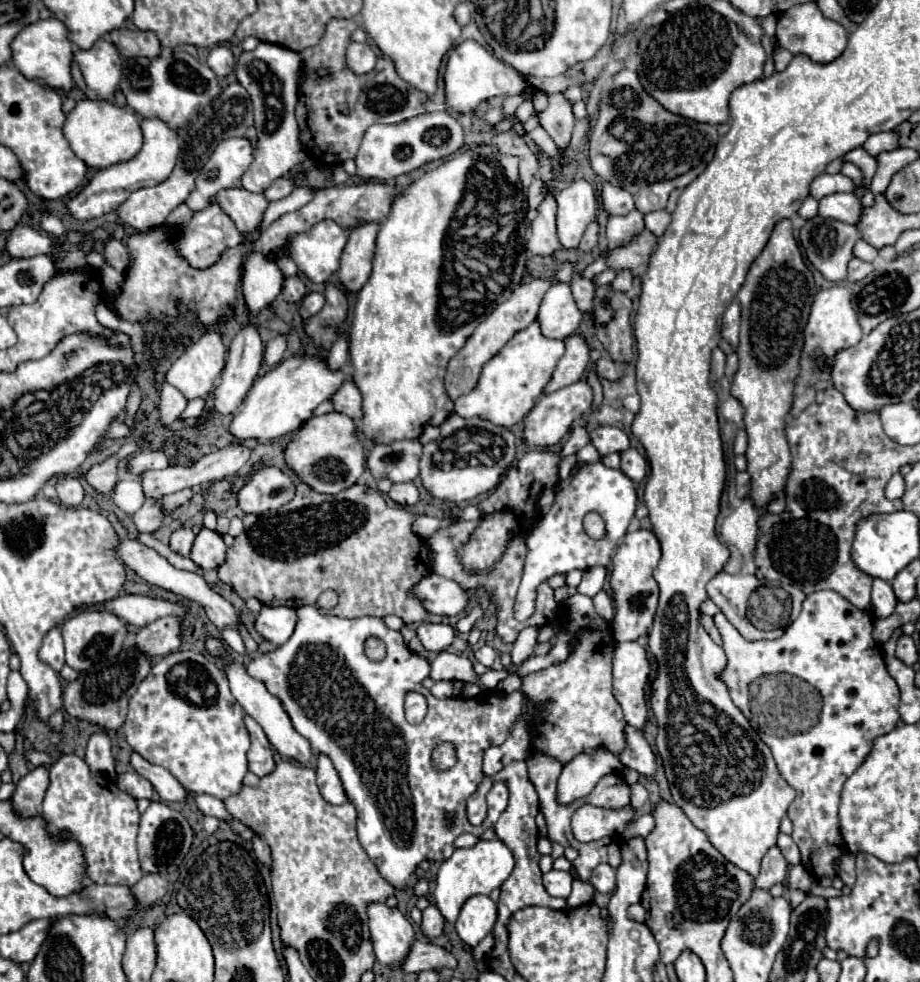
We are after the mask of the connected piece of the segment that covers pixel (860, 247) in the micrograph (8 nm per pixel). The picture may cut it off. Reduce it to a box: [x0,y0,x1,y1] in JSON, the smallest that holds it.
[854,239,878,263]

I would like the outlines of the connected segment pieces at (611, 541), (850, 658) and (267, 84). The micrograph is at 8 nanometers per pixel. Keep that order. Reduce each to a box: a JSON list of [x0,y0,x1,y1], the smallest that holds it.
[[514,463,636,621],[714,591,900,879],[236,43,304,193]]

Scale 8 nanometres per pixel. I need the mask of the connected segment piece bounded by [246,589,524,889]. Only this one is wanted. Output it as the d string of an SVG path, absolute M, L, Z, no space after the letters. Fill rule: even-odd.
M328 589L328 591L324 591L324 593L318 597L318 601L316 601L314 605L302 605L302 607L298 609L298 625L296 625L296 631L294 631L294 635L288 639L288 643L284 643L282 647L278 647L274 653L262 653L262 655L258 655L256 659L252 659L252 661L248 663L246 669L248 669L248 673L250 673L252 677L264 681L266 687L268 687L268 691L270 691L272 695L276 695L276 697L282 699L284 709L286 709L286 713L290 715L290 719L292 719L292 723L294 723L294 729L296 729L302 737L306 737L306 739L310 741L312 753L314 753L316 757L318 757L318 753L326 753L326 755L332 759L332 763L334 763L334 767L336 767L336 771L338 771L338 775L340 775L340 779L342 779L342 783L344 783L346 795L348 795L348 799L356 805L356 811L358 811L358 839L360 839L360 845L364 847L364 851L368 853L368 857L370 857L370 859L374 861L374 865L378 867L378 873L382 873L382 877L384 877L392 887L396 887L396 889L406 889L406 887L410 885L410 881L412 881L412 877L414 877L418 865L420 865L424 859L428 859L428 861L446 861L446 857L450 857L450 853L454 853L454 839L456 839L458 835L462 835L462 833L472 833L472 835L480 837L488 827L494 825L492 821L484 821L480 827L470 825L470 821L466 819L466 799L476 791L476 787L478 787L480 781L484 779L484 773L482 773L482 755L484 755L484 751L486 751L488 747L492 747L492 745L502 745L502 743L506 741L506 737L512 733L514 725L522 719L522 699L524 699L524 695L522 695L522 691L512 691L512 693L498 693L498 691L492 691L492 693L482 693L482 695L476 697L476 699L466 699L466 697L436 699L436 697L430 695L428 689L422 687L422 682L425 678L429 677L430 674L429 662L426 661L424 657L412 653L412 651L406 647L406 643L404 643L400 631L388 629L388 627L384 625L384 619L380 619L380 617L342 619L342 617L336 617L336 615L322 615L322 613L320 613L320 609L332 609L336 603L338 603L338 595L336 595L332 589ZM370 635L384 639L386 649L388 649L384 661L378 661L378 663L376 663L376 661L370 661L370 659L366 657L366 653L364 653L364 641L366 641ZM410 691L422 693L422 695L426 697L426 703L428 703L428 713L426 713L424 721L418 723L418 725L410 725L410 723L406 721L406 717L404 717L404 697L406 697L406 693L410 693ZM440 743L452 743L452 745L454 745L454 751L456 751L456 759L458 759L458 761L456 761L456 765L454 765L452 769L438 771L438 769L434 767L434 763L432 763L432 751L434 751L434 747L440 745ZM450 811L456 813L456 823L452 823L452 825L446 823L446 813L450 813Z

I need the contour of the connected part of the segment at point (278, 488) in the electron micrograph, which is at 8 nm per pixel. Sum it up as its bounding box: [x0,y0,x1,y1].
[238,467,296,513]

